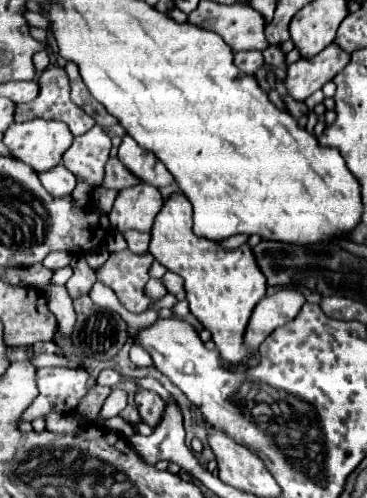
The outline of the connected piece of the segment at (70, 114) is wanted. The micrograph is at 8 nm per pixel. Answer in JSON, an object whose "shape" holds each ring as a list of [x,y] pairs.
{"shape":[[[50,66],[38,78],[40,94],[36,100],[16,106],[16,122],[26,122],[34,118],[60,120],[70,126],[74,136],[88,132],[96,122],[70,100],[70,86],[64,68]]]}

